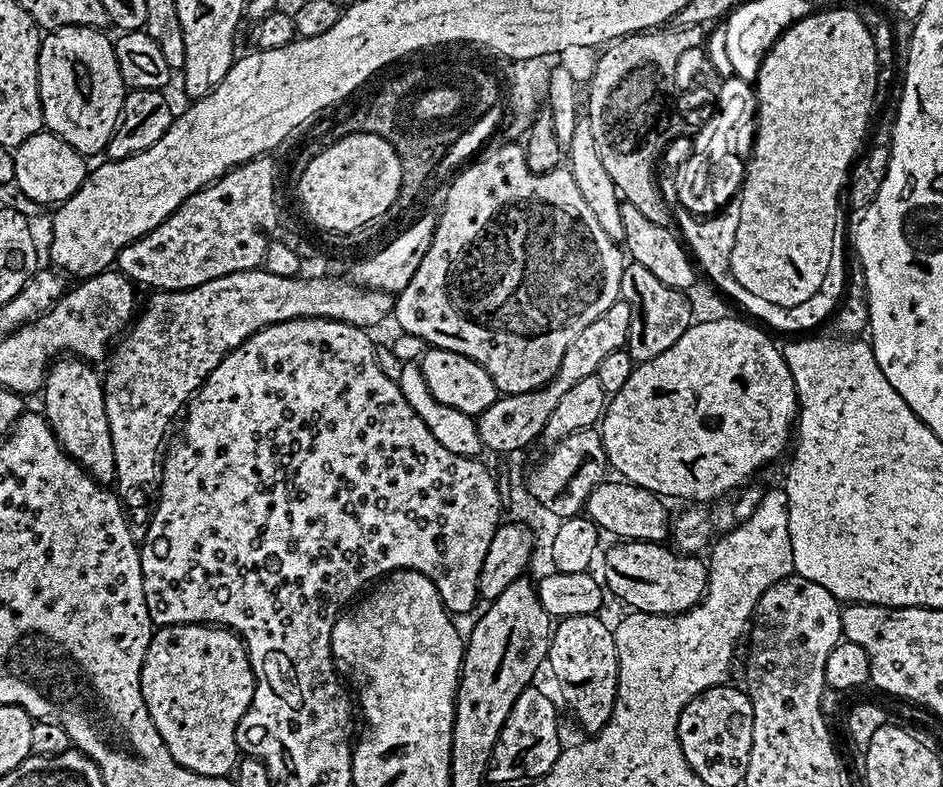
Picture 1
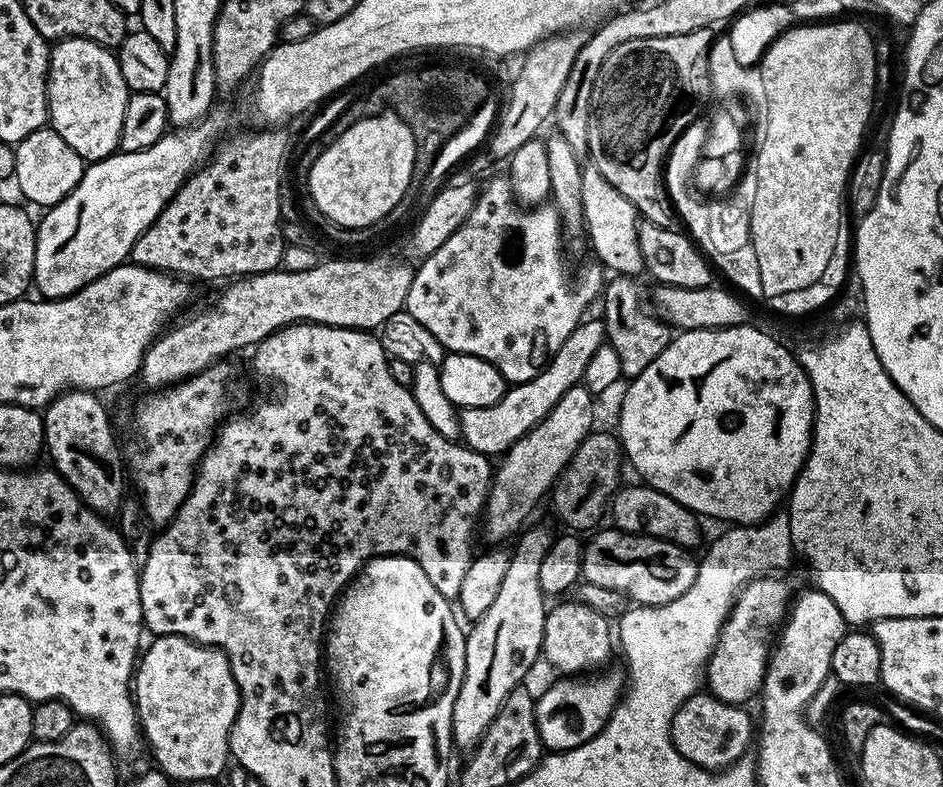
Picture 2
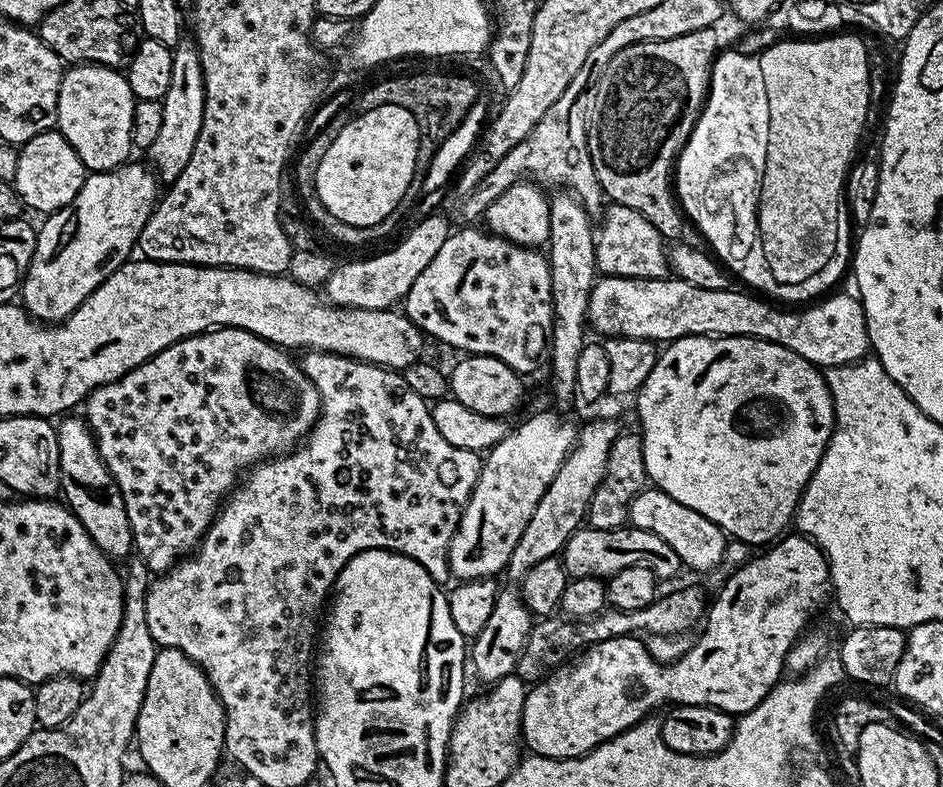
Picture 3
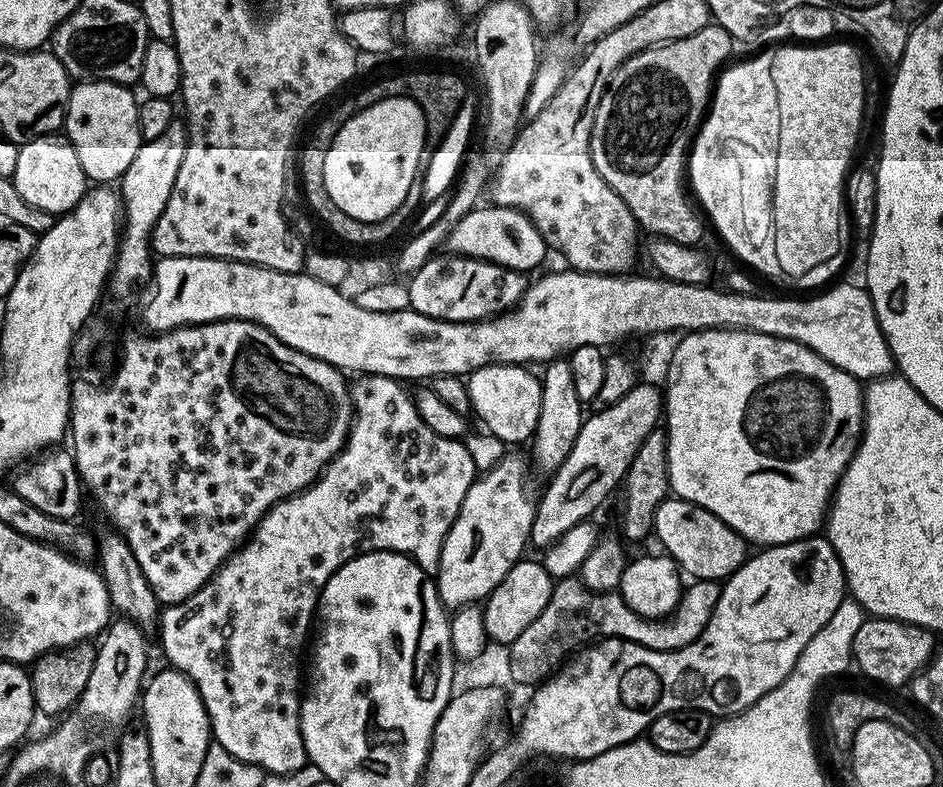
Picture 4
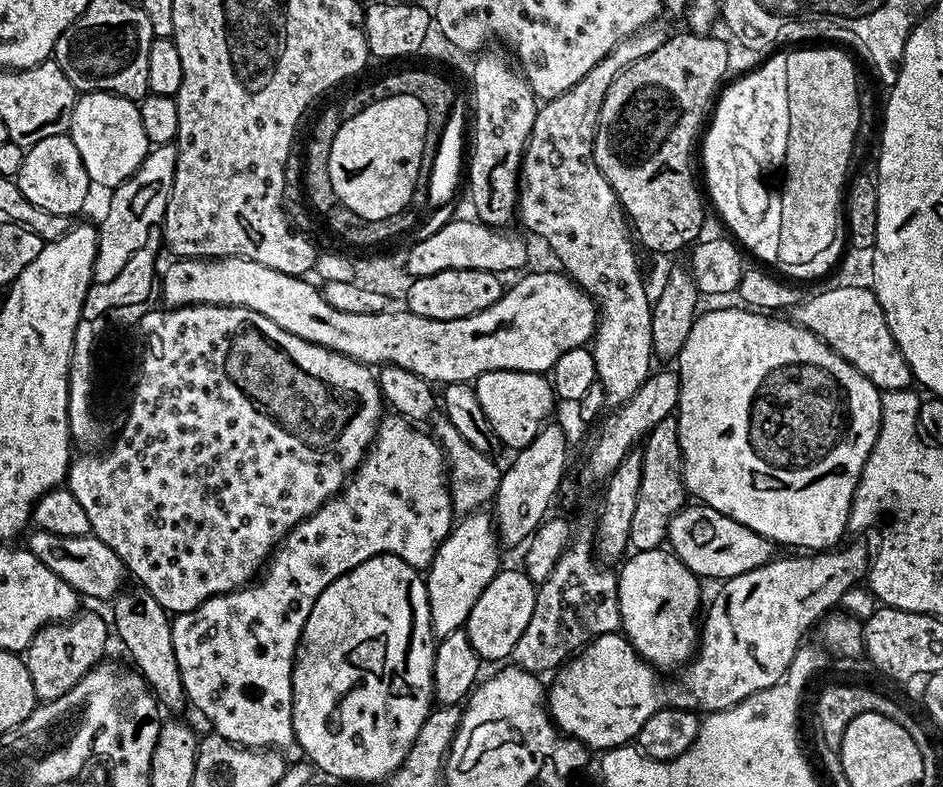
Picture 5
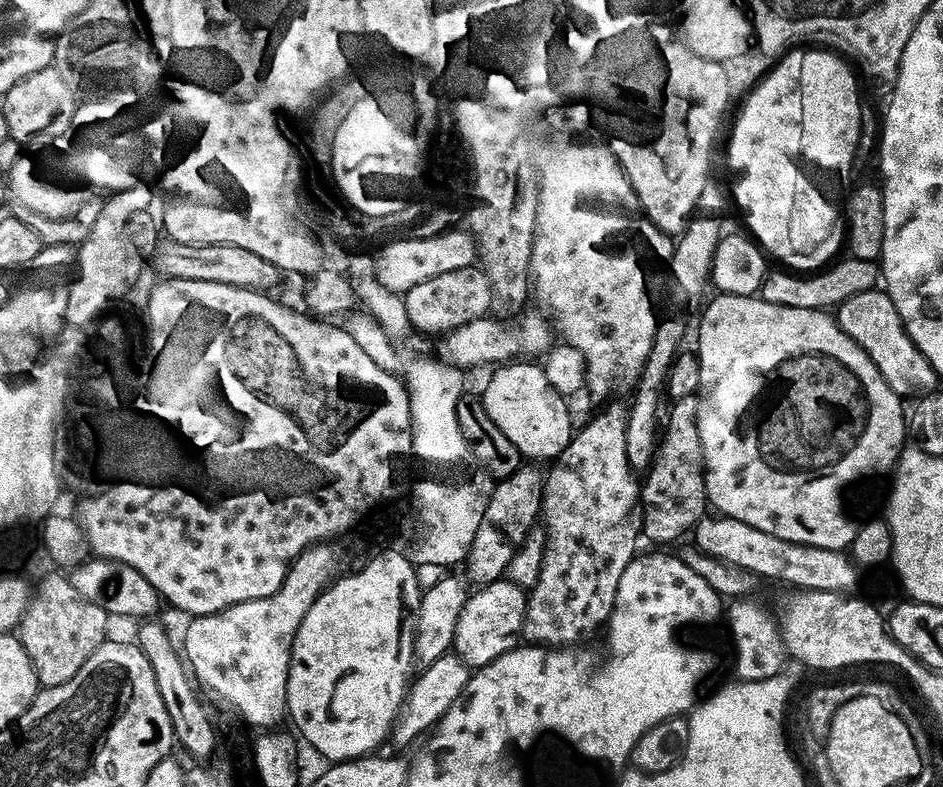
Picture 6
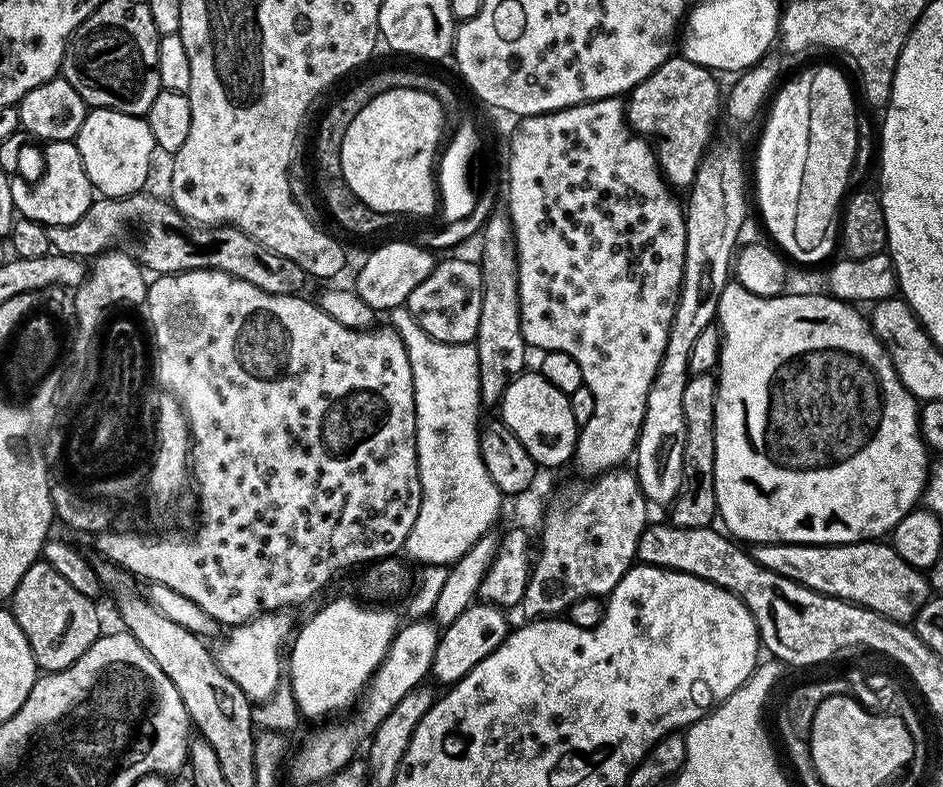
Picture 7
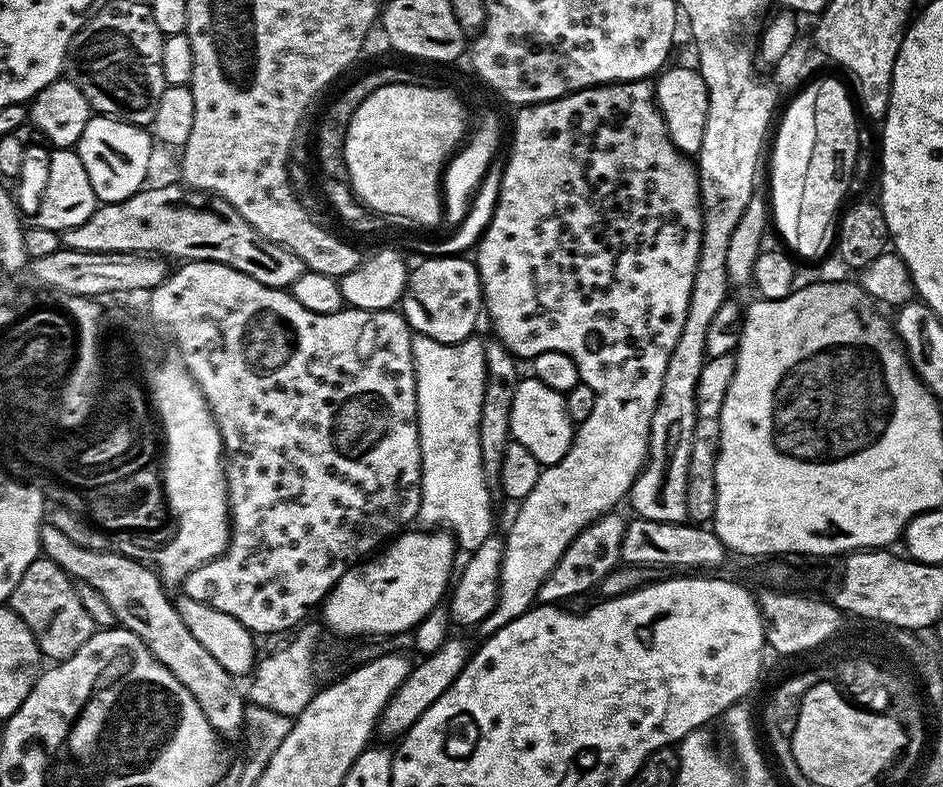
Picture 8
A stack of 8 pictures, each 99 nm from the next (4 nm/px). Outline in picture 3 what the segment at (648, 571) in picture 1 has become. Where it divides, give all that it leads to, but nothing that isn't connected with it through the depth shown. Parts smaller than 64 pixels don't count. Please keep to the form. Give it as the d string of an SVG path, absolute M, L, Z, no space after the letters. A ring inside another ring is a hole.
M581 526L565 542L562 559L565 570L573 580L587 576L607 578L630 566L642 566L664 581L670 579L676 571L681 571L682 568L678 554L674 554L674 550L670 550L670 546L666 546L666 542L658 538L658 534L650 534L646 530L631 526L610 530Z

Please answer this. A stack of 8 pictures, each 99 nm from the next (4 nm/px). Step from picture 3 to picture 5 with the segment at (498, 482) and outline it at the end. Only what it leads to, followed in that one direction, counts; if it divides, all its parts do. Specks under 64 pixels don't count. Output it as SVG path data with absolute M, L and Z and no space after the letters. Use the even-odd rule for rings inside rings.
M477 510L467 513L461 520L464 521L461 524L459 521L441 542L436 556L426 569L430 622L432 632L438 638L463 629L470 610L474 610L474 602L478 602L478 594L486 590L502 567L502 548L498 543L493 517L487 511Z

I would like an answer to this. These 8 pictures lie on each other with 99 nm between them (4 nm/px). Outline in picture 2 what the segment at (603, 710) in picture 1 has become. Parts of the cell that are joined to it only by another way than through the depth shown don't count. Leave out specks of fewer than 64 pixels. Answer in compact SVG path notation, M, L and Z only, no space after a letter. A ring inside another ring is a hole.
M577 600L552 606L544 627L543 659L548 660L564 676L578 676L592 667L603 667L612 648L614 650L614 632L613 629L611 632L610 624L609 617L598 614L592 607Z

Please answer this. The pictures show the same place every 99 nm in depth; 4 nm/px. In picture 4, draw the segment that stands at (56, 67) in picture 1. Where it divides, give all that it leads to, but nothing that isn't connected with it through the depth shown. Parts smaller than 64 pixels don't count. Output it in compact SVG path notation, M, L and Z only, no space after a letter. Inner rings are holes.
M105 80L77 83L68 96L63 131L74 146L85 177L92 182L116 182L134 162L142 143L138 126L138 99L131 87Z

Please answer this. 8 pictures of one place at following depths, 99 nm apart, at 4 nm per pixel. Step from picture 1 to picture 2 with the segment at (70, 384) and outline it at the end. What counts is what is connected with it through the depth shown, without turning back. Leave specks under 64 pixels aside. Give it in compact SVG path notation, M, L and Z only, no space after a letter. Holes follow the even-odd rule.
M73 390L56 397L47 408L43 409L44 447L49 456L51 467L78 494L82 503L90 510L105 518L112 518L124 505L124 480L126 484L126 460L122 448L116 445L116 432L112 429L112 420L104 409L101 397L94 392Z

